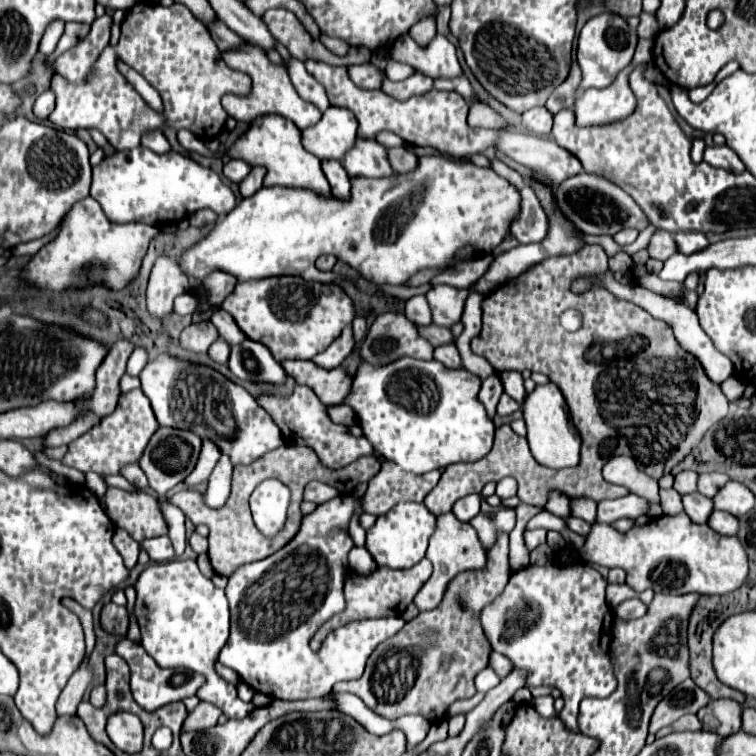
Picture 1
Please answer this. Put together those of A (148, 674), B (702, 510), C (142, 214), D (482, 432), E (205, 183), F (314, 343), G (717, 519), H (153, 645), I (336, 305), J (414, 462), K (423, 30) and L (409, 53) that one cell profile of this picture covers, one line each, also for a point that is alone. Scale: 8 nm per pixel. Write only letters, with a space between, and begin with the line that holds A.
A
B
C E
D J
F I
G
H
K
L

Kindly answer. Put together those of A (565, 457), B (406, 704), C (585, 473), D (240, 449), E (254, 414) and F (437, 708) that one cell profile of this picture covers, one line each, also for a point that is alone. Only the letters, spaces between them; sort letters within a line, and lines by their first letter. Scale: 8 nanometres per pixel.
A
B F
C
D E

